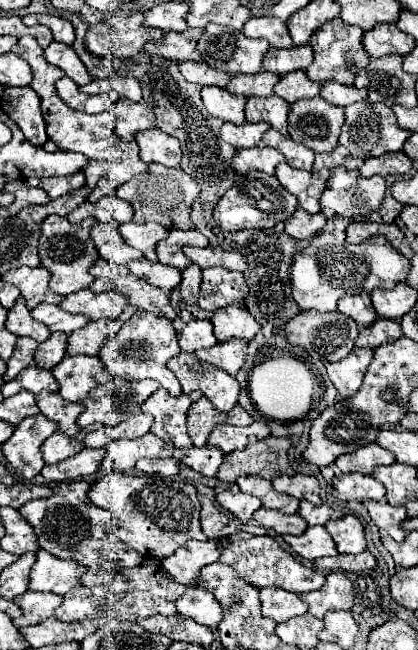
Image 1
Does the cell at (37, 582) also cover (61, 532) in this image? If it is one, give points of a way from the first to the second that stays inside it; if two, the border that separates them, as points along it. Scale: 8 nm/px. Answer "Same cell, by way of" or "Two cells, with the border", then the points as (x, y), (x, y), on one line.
Two cells, with the border (40, 548), (59, 559), (73, 560), (83, 564), (83, 567), (86, 567), (86, 571), (84, 575), (81, 575), (80, 584)

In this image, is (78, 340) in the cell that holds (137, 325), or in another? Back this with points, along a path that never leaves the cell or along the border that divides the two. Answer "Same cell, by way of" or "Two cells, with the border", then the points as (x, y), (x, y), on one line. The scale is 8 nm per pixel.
Two cells, with the border (101, 353), (103, 347), (107, 344), (107, 341), (110, 341), (121, 330), (121, 327), (136, 312), (139, 311)

